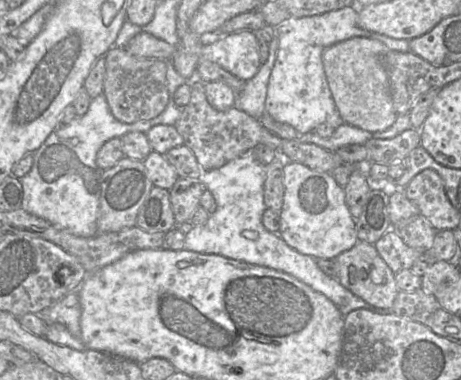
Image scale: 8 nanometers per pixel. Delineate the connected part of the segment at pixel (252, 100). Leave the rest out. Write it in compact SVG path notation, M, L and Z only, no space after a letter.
M275 31L275 36L273 37L271 42L269 43L269 54L268 54L267 60L263 64L261 64L259 70L257 71L256 75L253 78L244 82L242 89L237 93L235 106L238 107L240 110L246 112L251 117L258 119L258 120L265 113L265 101L266 101L266 95L267 95L267 87L268 87L270 74L271 74L271 71L273 69L275 59L277 56L277 51L278 51L278 38L276 37L276 31Z

